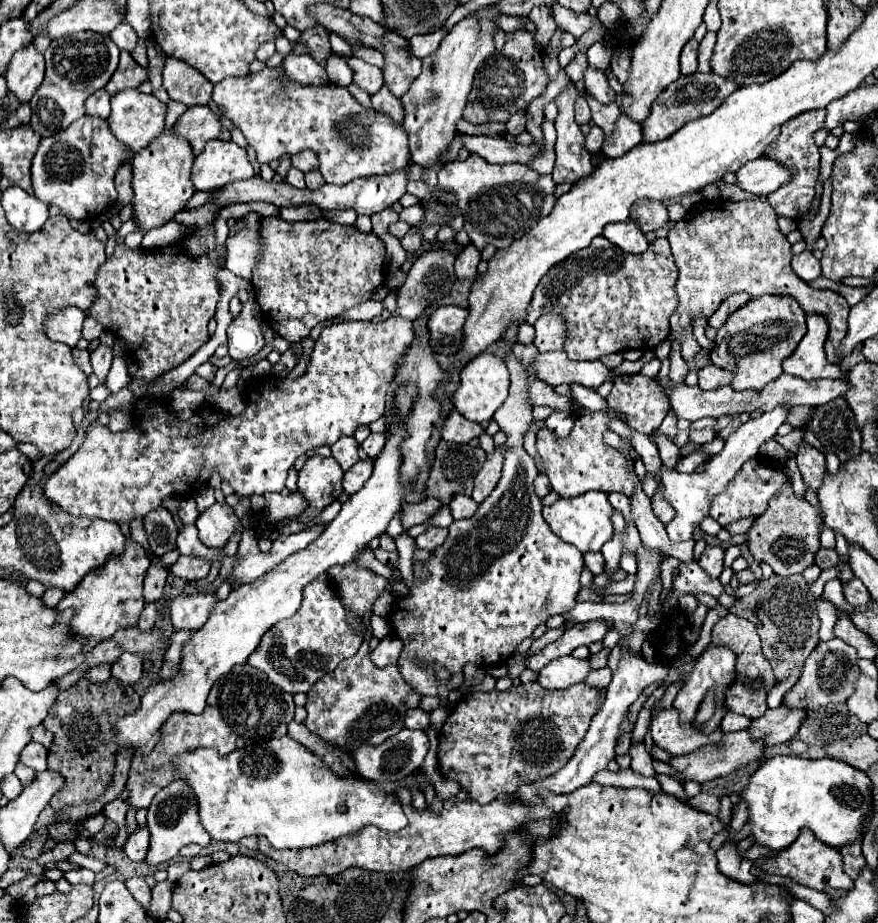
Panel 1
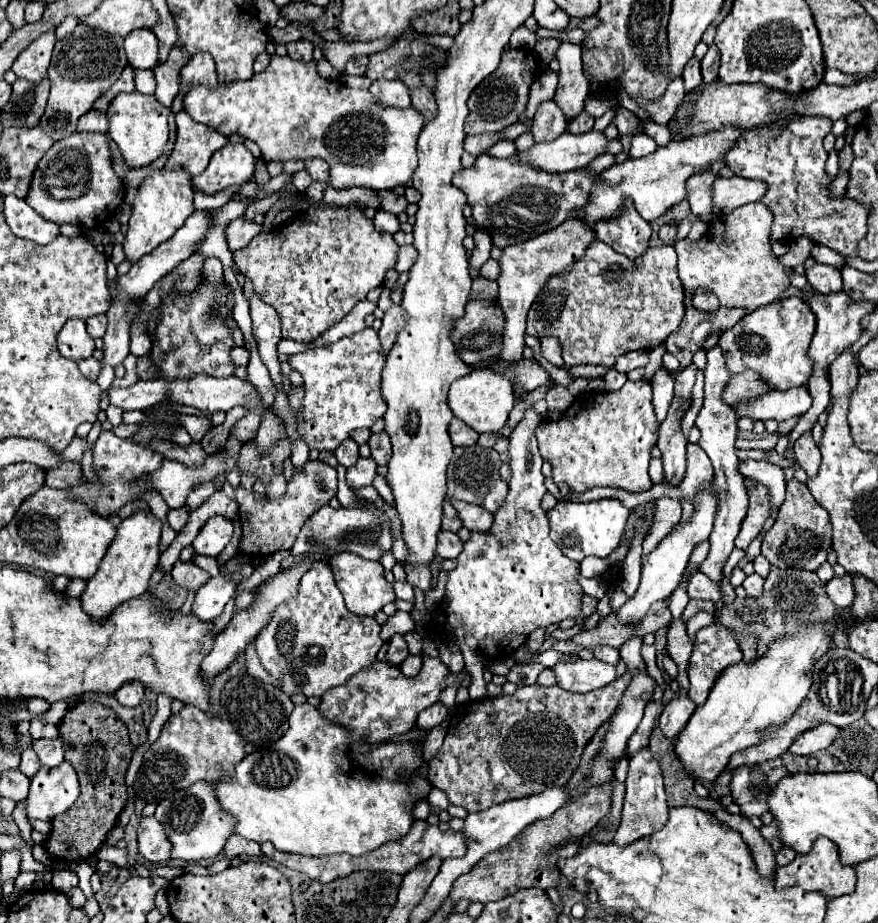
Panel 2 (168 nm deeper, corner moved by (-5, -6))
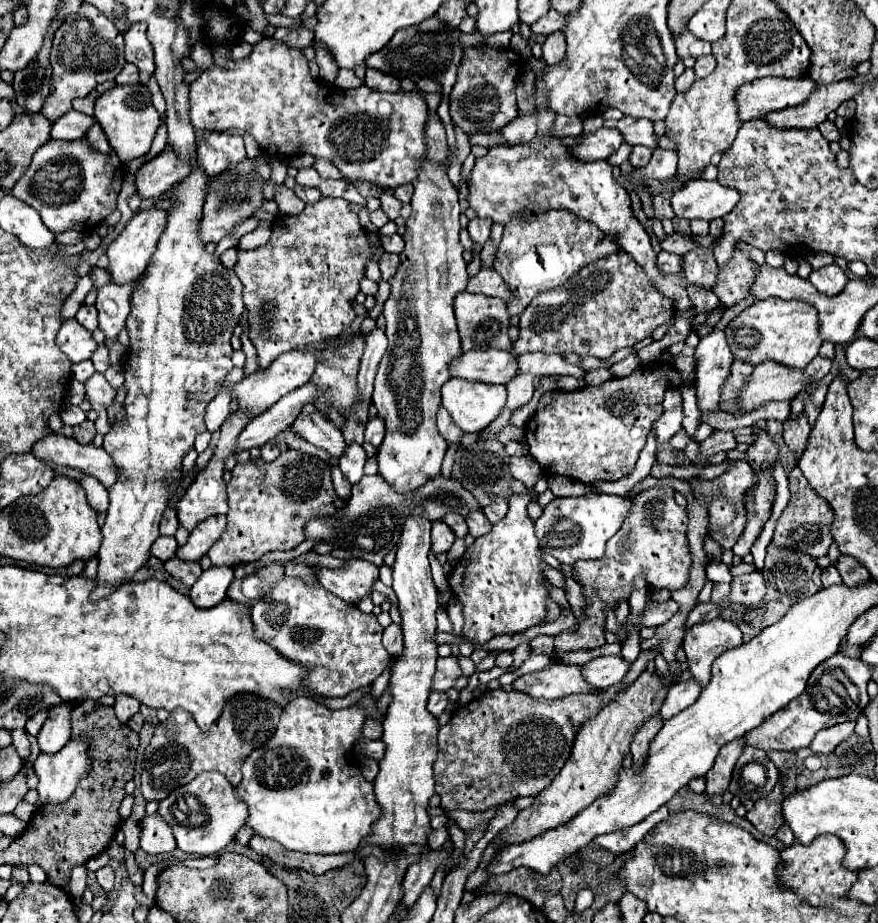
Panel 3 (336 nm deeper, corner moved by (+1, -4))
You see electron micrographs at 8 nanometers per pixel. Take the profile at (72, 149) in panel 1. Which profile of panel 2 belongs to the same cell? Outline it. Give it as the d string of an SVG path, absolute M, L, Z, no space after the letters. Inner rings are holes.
M76 132L54 142L36 166L26 202L46 220L56 224L70 222L92 230L110 218L124 202L124 186L112 168L108 134ZM74 182L82 184L74 186Z

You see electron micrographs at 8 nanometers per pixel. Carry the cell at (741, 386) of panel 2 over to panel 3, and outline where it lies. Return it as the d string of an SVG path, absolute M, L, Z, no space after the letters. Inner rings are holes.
M816 356L804 370L786 370L778 362L762 362L740 394L740 404L752 412L772 400L792 400L806 382L822 380L832 368L832 360Z

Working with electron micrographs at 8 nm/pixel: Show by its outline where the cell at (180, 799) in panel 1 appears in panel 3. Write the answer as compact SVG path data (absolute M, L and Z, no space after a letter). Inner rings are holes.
M220 772L200 774L192 782L180 786L180 790L174 790L160 802L158 812L174 830L178 848L198 856L218 854L236 838L236 832L248 818L248 806L238 798L236 788Z

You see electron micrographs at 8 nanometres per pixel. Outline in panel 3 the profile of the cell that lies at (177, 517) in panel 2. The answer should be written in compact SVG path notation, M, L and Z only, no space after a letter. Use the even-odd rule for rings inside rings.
M168 508L164 512L162 522L160 522L160 534L162 536L172 536L176 532L176 528L178 528L178 516L176 516L176 512L172 508Z

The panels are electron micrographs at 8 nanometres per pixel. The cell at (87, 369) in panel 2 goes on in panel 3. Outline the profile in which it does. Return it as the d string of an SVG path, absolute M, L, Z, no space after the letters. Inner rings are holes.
M90 360L80 362L80 364L72 364L72 378L78 382L86 382L92 374L94 374L94 364Z

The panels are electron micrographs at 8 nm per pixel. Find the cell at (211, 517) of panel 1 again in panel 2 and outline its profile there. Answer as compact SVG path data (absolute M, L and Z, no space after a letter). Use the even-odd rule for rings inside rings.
M212 516L210 520L206 520L202 530L198 532L192 546L198 554L218 556L226 548L226 544L230 542L232 534L234 534L234 526L232 526L230 518Z

